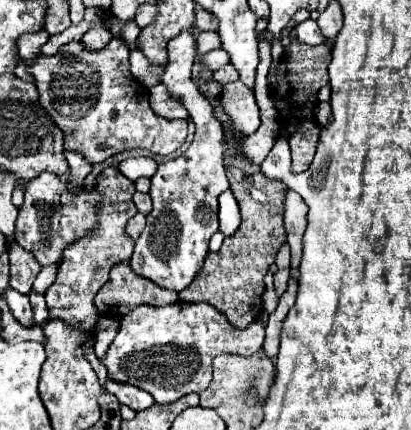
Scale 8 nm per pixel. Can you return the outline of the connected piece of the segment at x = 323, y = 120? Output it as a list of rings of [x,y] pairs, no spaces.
[[[319,102],[315,109],[315,119],[321,124],[321,126],[326,125],[330,121],[331,108],[329,102]]]

